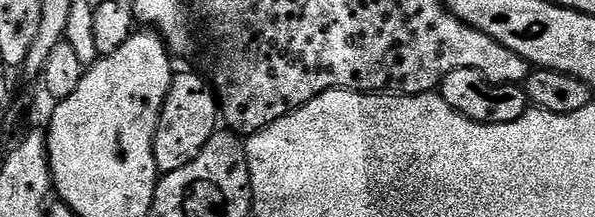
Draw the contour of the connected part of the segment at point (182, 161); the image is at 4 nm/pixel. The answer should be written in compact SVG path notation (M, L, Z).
M174 73L153 141L155 164L161 174L170 174L191 164L219 130L219 99L214 87L206 79L205 82L197 74Z

